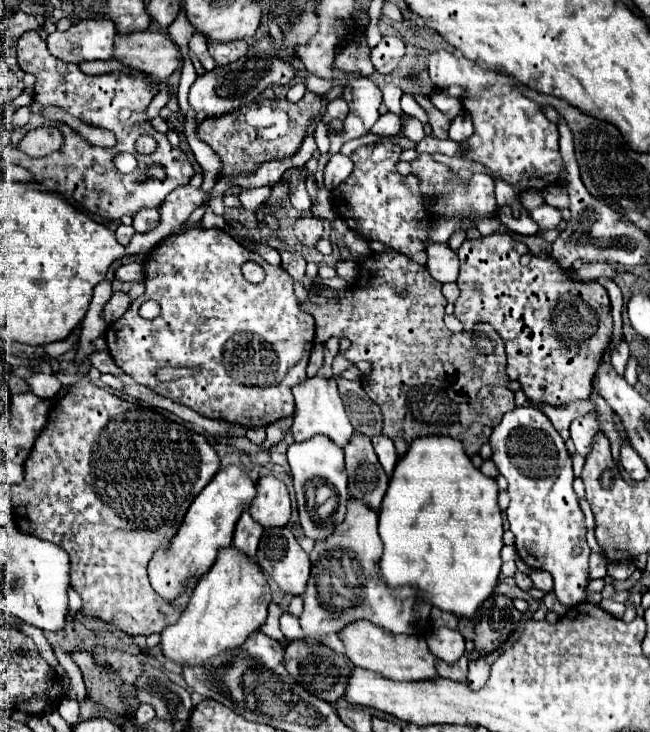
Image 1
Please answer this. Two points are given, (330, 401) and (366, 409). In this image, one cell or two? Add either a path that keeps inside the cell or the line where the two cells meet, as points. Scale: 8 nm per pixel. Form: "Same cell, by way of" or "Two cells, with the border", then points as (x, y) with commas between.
Two cells, with the border (335, 377), (336, 382), (338, 383), (340, 398), (344, 403), (348, 415), (348, 420), (350, 420), (352, 426), (355, 429)

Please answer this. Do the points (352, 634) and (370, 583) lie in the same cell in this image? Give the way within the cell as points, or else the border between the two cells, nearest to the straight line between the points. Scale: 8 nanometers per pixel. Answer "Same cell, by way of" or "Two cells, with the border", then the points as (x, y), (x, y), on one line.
Two cells, with the border (337, 634), (348, 624), (363, 619), (369, 620), (376, 626), (392, 632), (392, 634), (418, 633)

